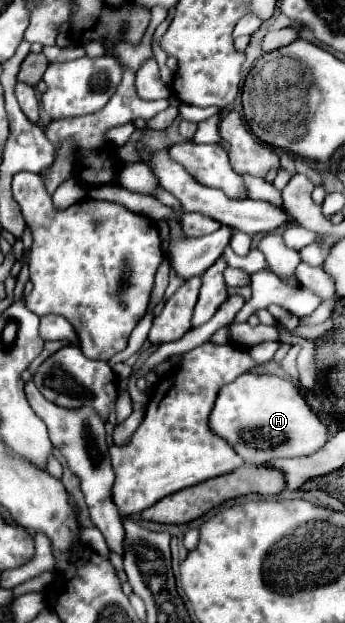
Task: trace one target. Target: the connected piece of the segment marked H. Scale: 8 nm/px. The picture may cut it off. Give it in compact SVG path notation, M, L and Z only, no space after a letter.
M245 373L225 385L219 391L209 423L211 429L227 439L249 465L285 457L303 457L319 451L329 439L329 423L309 407L301 387L295 381L277 375Z

